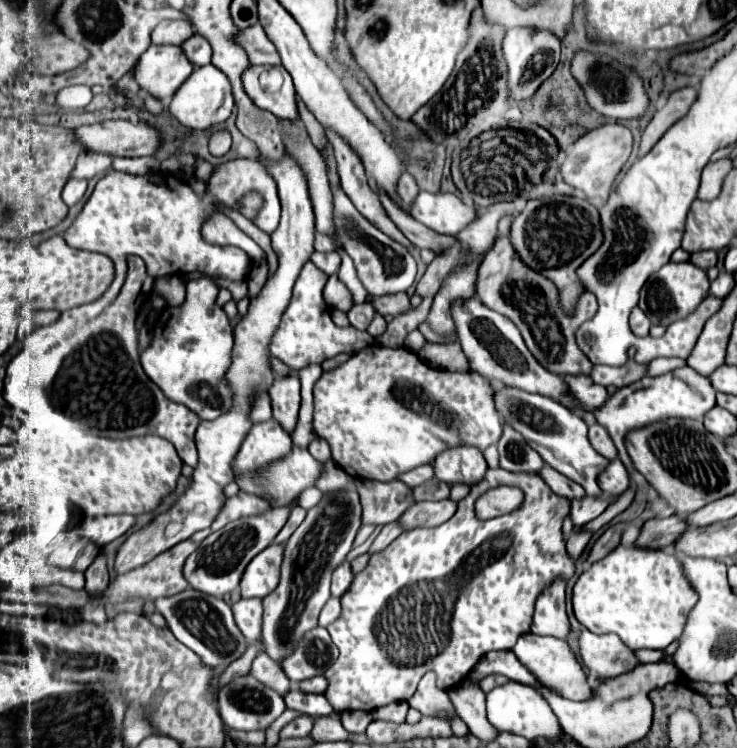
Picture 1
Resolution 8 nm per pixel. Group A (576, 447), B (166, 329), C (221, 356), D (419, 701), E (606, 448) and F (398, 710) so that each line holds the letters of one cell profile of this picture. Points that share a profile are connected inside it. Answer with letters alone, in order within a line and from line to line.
A
B C
D
E
F

